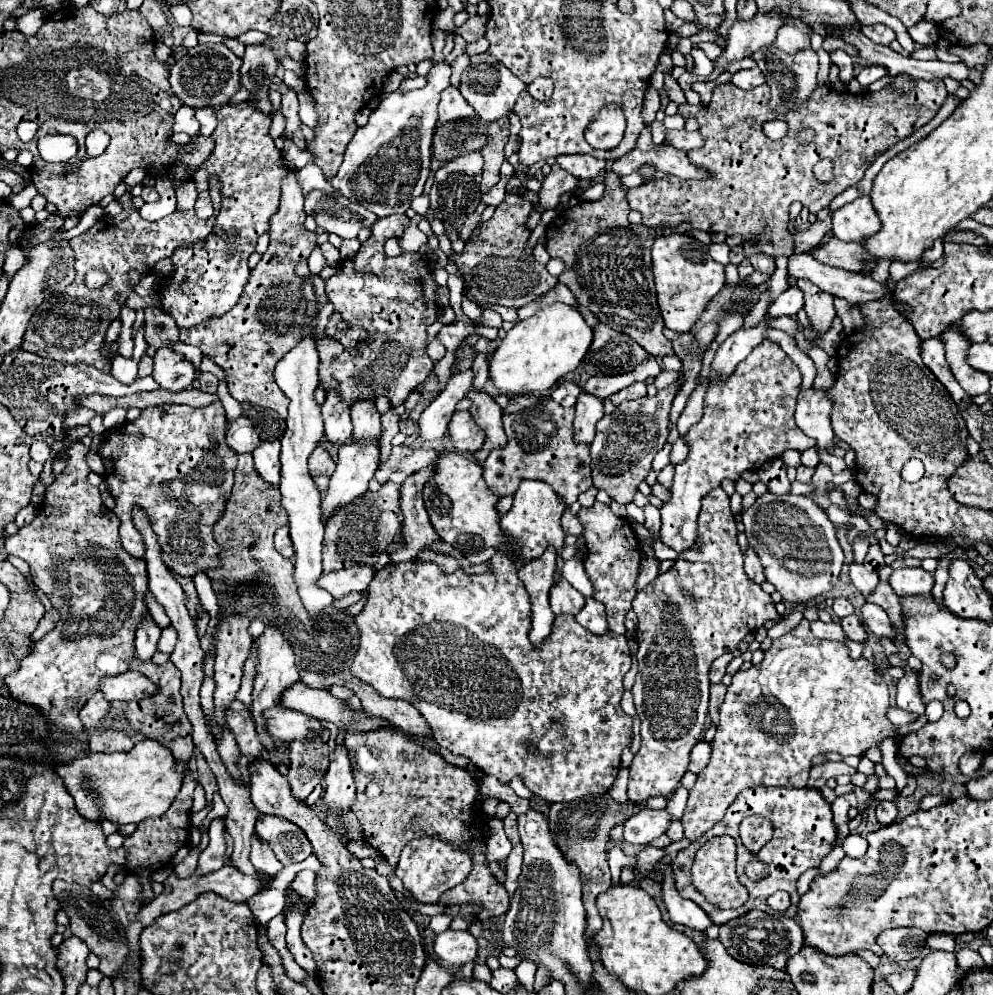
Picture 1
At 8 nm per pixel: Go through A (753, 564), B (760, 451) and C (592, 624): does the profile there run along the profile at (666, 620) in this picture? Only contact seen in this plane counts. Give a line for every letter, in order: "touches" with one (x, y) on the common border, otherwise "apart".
A: touches (747, 574)
B: touches (700, 509)
C: apart

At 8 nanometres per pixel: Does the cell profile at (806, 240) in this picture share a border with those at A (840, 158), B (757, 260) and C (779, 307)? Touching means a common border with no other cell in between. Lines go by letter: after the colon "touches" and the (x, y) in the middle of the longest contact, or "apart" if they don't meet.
A: touches (820, 211)
B: apart
C: apart

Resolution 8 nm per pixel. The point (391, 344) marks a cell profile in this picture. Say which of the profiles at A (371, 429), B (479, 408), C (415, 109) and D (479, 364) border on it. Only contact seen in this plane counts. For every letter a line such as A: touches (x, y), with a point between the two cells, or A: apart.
A: touches (362, 398)
B: apart
C: touches (390, 215)
D: apart

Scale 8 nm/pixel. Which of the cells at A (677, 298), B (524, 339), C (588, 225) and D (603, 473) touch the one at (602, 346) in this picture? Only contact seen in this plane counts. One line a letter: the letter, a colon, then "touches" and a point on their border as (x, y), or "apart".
A: apart
B: touches (589, 346)
C: touches (627, 335)
D: apart

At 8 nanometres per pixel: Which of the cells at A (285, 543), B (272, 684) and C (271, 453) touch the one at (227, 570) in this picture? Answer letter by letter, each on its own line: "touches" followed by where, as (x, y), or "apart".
A: touches (274, 545)
B: touches (289, 645)
C: touches (258, 474)

